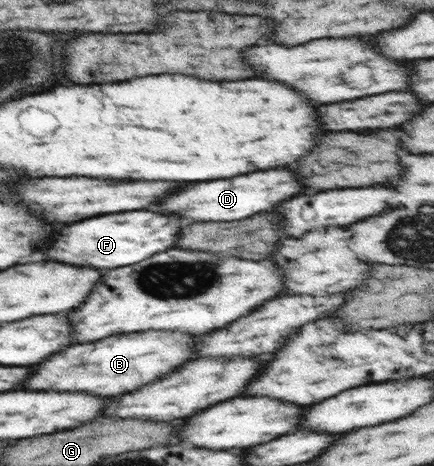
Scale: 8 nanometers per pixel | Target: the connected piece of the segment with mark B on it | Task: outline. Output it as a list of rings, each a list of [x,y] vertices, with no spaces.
[[[148,331],[136,335],[118,335],[86,345],[72,345],[48,359],[32,365],[32,375],[24,381],[22,389],[32,391],[80,391],[90,395],[122,395],[148,385],[168,371],[178,369],[188,359],[194,359],[194,341],[201,335],[188,335],[178,331]]]

